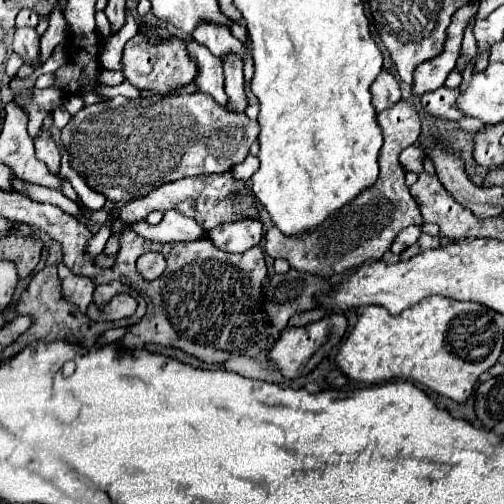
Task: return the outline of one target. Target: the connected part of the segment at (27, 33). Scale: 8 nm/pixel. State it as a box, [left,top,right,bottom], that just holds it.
[13,28,39,66]

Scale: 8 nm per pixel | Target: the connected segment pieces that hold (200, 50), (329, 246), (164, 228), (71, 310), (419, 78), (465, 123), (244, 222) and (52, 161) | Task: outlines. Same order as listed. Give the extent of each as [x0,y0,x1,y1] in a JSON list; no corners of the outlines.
[[185,40,229,106],[265,100,423,276],[133,210,205,242],[3,266,145,360],[413,2,479,94],[457,116,485,132],[207,218,263,252],[35,126,61,174]]

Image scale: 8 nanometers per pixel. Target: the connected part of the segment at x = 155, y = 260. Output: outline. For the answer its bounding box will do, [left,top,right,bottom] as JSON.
[136,252,166,281]

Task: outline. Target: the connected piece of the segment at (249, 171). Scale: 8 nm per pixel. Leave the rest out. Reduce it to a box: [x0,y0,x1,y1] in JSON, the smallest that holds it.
[233,154,259,181]

